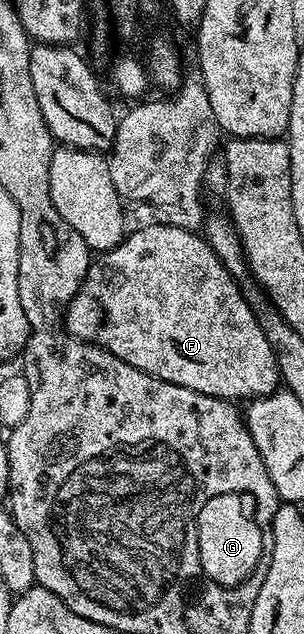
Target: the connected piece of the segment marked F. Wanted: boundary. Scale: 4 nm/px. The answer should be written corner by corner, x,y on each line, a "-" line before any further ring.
150,225
137,231
129,230
124,240
114,249
97,254
88,264
88,272
76,296
68,302
62,315
62,326
68,334
84,343
93,343
104,347
114,357
126,361
126,365
134,365
134,369
142,369
142,373
150,373
162,381
170,381
174,385
182,385
186,389
194,389
198,393
206,393
210,397
218,397
229,401
251,401
259,399
261,395
270,395
281,386
280,370
276,364
274,353
270,349
270,341
266,341
266,333
258,325
256,314
244,299
240,291
240,284
218,261
214,249
204,240
203,234
188,231
184,227
171,227
170,225

